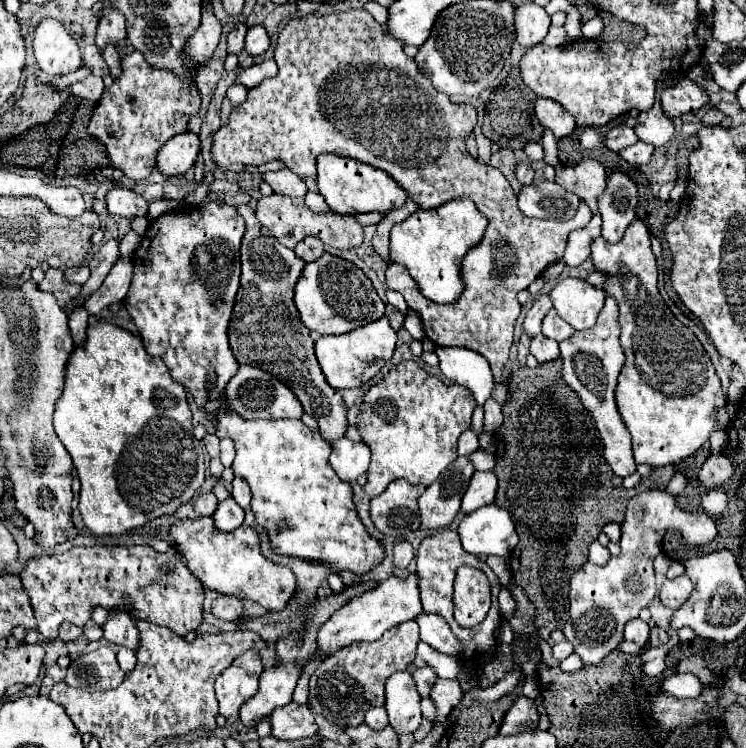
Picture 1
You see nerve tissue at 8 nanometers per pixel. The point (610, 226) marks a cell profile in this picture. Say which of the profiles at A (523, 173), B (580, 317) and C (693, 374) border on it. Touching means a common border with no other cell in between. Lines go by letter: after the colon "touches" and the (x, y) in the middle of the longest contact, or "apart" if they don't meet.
A: apart
B: apart
C: touches (624, 233)

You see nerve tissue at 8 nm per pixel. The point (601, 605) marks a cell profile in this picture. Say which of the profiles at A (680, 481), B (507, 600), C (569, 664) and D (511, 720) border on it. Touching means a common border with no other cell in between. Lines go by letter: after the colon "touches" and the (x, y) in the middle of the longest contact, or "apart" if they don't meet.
A: touches (669, 493)
B: apart
C: touches (579, 657)
D: apart

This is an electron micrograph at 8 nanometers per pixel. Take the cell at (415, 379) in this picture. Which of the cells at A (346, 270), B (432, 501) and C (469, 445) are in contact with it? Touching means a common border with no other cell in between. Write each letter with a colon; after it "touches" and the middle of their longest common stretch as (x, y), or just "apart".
A: apart
B: touches (442, 471)
C: touches (458, 440)

